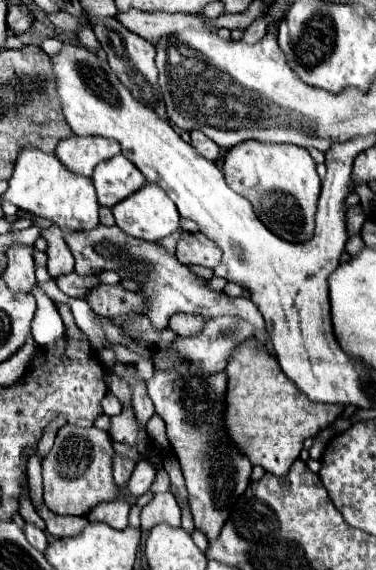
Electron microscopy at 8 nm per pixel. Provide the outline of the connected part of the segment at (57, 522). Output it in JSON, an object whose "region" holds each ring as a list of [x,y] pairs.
{"region":[[[45,504],[35,506],[35,512],[45,520],[49,534],[63,538],[63,536],[75,536],[81,532],[81,528],[87,524],[85,516],[57,516],[53,514]]]}

